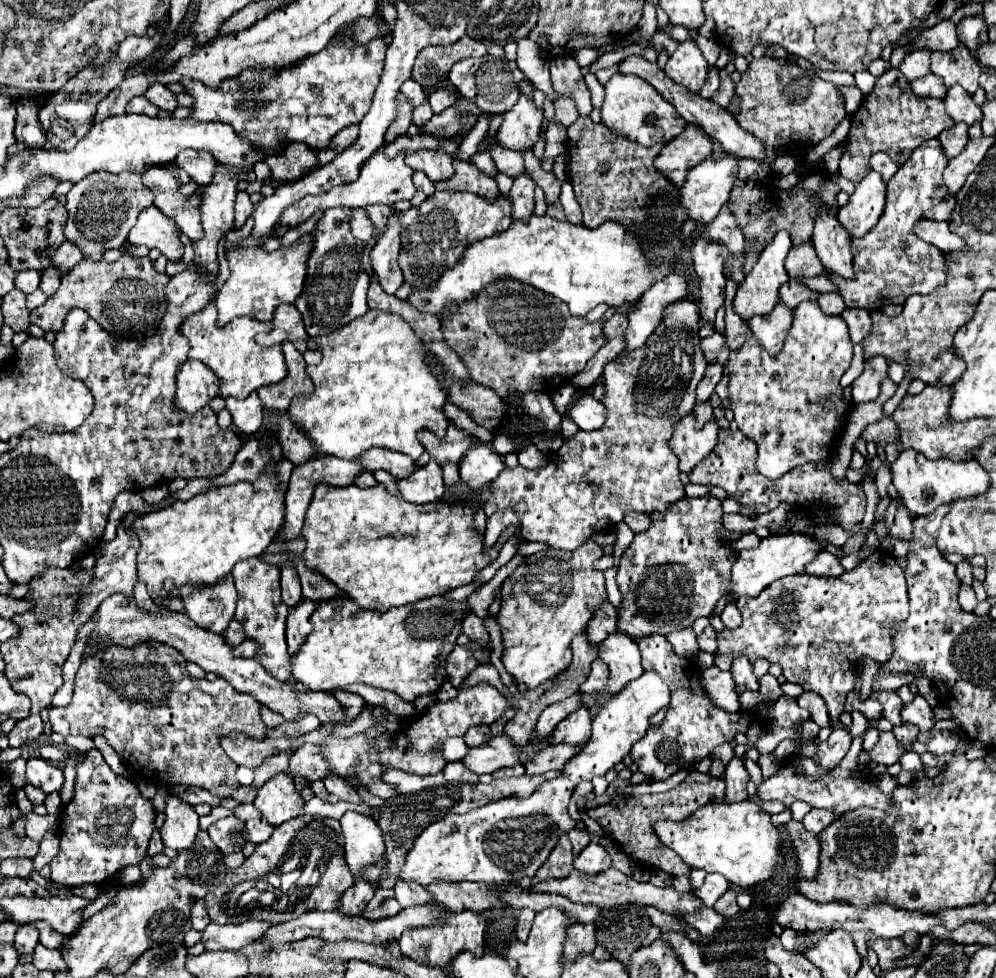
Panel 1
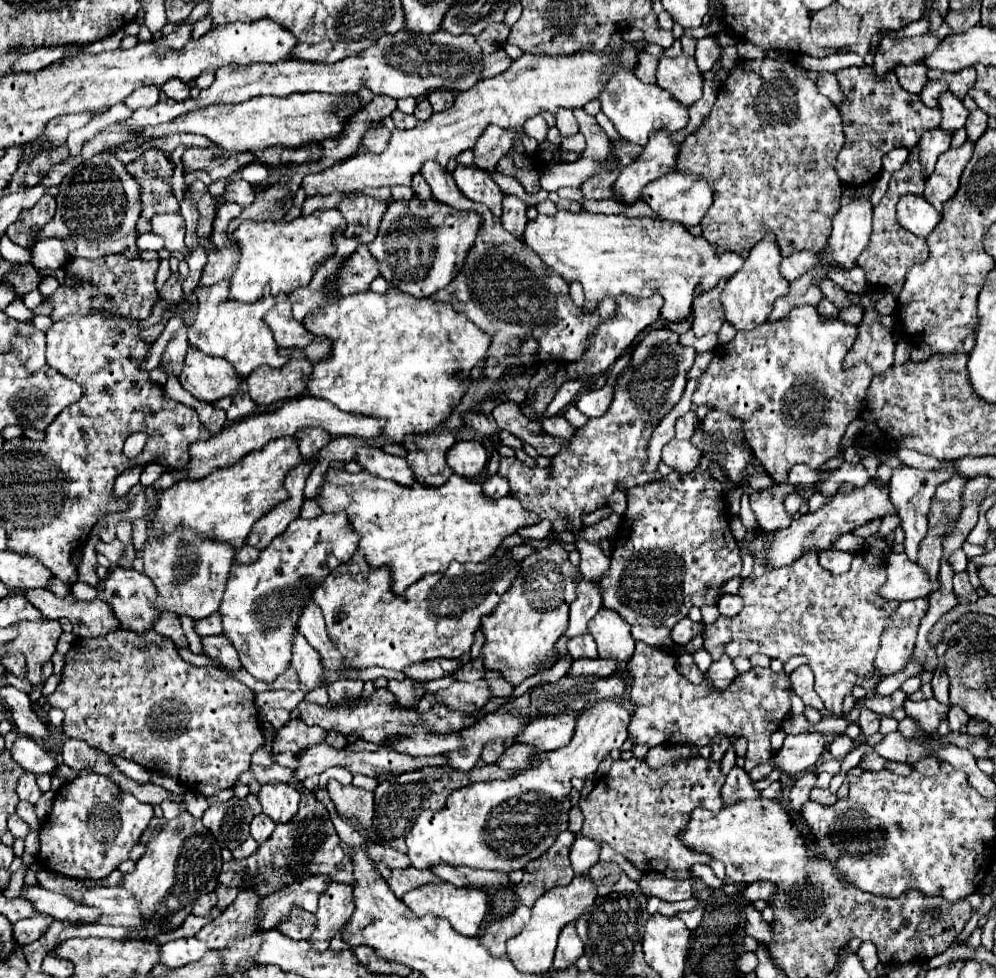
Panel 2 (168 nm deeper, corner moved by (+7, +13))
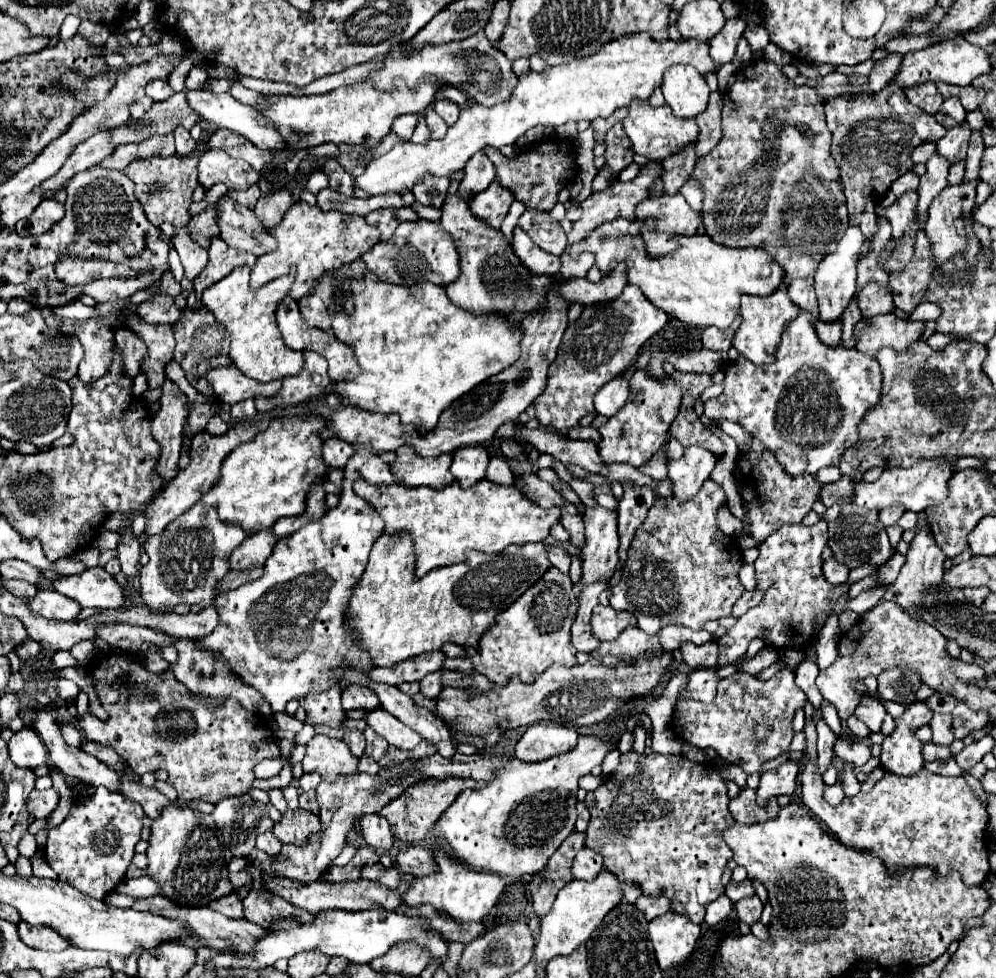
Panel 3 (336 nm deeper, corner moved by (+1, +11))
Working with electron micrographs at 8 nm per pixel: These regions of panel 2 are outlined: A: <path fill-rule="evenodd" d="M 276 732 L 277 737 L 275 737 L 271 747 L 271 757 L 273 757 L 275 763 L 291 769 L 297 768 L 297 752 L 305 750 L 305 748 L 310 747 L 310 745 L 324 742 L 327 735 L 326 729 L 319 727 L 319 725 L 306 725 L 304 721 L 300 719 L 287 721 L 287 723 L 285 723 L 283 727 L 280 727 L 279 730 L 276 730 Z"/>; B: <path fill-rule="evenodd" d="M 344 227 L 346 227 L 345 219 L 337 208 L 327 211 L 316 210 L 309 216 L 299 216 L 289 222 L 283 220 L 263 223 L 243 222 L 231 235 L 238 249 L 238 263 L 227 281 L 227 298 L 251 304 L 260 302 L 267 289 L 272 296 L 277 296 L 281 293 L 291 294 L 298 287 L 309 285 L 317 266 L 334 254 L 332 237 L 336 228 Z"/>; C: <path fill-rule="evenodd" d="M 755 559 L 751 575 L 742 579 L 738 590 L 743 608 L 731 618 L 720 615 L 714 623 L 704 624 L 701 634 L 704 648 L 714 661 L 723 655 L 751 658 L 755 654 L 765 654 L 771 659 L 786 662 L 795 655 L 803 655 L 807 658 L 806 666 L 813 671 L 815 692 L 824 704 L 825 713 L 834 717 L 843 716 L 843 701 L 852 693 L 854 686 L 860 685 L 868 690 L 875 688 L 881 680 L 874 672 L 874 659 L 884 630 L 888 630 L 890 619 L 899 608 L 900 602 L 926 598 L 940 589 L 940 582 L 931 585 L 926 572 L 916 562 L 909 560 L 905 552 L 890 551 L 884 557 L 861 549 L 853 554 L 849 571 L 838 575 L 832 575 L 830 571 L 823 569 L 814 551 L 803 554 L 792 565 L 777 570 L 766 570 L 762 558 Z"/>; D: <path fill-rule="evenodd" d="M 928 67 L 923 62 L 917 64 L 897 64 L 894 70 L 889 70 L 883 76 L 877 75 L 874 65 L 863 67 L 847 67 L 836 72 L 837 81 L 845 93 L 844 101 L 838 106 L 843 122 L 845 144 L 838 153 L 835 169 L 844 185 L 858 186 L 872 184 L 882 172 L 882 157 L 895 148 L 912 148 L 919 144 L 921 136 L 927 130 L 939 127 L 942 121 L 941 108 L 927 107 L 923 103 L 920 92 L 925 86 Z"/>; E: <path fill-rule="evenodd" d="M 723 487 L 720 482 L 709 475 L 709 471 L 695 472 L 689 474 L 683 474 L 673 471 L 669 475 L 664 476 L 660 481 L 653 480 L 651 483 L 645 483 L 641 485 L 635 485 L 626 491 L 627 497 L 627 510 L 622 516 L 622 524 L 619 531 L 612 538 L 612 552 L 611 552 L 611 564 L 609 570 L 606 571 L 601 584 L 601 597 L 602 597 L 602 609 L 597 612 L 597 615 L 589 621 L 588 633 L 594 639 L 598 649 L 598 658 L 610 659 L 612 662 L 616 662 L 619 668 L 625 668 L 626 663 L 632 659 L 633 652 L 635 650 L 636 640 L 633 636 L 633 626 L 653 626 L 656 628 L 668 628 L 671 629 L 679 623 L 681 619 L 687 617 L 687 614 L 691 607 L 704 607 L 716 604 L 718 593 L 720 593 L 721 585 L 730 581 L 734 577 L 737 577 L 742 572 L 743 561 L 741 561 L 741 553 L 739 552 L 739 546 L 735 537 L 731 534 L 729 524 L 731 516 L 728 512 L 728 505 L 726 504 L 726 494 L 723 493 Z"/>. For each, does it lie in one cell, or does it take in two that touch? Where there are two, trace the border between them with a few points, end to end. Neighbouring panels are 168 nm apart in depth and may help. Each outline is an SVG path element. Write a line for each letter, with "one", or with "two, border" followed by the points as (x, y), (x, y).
A: one
B: one
C: two, border (885, 557), (886, 581), (879, 591), (887, 598), (900, 601)
D: two, border (894, 70), (894, 75), (903, 87), (919, 94)
E: two, border (602, 608), (614, 610), (632, 627)

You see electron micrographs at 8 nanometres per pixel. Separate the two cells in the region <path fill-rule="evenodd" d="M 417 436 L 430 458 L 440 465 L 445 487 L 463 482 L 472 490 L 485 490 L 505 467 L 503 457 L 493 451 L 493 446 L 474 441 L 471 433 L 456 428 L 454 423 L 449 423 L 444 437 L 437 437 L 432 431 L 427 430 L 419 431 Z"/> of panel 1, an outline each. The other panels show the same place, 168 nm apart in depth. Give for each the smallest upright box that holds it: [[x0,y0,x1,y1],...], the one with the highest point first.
[[417,422,474,486],[460,441,504,490]]

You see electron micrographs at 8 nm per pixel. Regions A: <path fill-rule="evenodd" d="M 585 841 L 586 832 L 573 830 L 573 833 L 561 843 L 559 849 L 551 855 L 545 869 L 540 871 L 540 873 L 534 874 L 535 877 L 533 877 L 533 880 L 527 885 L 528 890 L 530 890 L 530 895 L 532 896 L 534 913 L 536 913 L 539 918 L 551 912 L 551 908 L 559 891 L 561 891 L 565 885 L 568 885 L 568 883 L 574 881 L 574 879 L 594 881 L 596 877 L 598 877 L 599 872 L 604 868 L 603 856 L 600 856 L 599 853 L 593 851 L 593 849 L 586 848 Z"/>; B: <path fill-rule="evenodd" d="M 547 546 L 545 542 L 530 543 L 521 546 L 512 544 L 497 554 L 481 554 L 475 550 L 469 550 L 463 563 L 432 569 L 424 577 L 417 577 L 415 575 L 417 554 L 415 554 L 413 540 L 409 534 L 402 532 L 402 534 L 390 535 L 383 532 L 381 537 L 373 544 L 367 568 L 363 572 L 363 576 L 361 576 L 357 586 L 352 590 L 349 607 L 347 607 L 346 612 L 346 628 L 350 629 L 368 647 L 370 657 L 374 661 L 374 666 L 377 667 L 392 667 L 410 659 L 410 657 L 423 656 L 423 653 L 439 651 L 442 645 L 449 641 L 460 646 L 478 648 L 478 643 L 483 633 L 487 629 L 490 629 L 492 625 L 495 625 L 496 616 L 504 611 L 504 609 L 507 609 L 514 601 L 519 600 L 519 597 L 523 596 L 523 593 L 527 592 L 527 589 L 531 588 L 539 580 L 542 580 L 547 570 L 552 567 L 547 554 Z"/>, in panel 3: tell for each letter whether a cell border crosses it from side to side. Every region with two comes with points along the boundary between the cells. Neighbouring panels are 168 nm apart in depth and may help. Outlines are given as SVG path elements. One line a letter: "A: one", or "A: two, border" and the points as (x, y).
A: two, border (584, 845), (574, 855), (570, 865), (570, 873), (574, 878)
B: one

